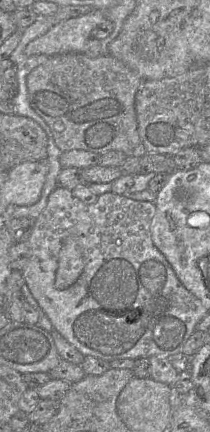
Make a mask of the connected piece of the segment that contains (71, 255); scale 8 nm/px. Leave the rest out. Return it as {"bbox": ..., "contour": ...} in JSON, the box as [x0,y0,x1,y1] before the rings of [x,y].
{"bbox":[56,238,84,290],"contour":[[[65,238],[59,253],[56,289],[65,290],[72,286],[81,276],[83,269],[84,259],[80,246],[74,238]]]}

